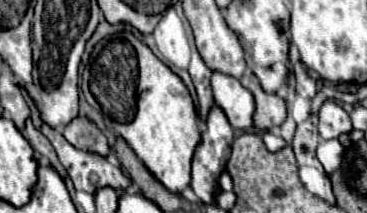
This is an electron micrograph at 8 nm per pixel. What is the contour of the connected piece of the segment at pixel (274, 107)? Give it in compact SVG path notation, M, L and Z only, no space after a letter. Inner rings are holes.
M245 71L241 83L255 97L255 125L263 131L279 127L287 115L285 101L277 93L265 93L259 85L259 79L251 71Z

